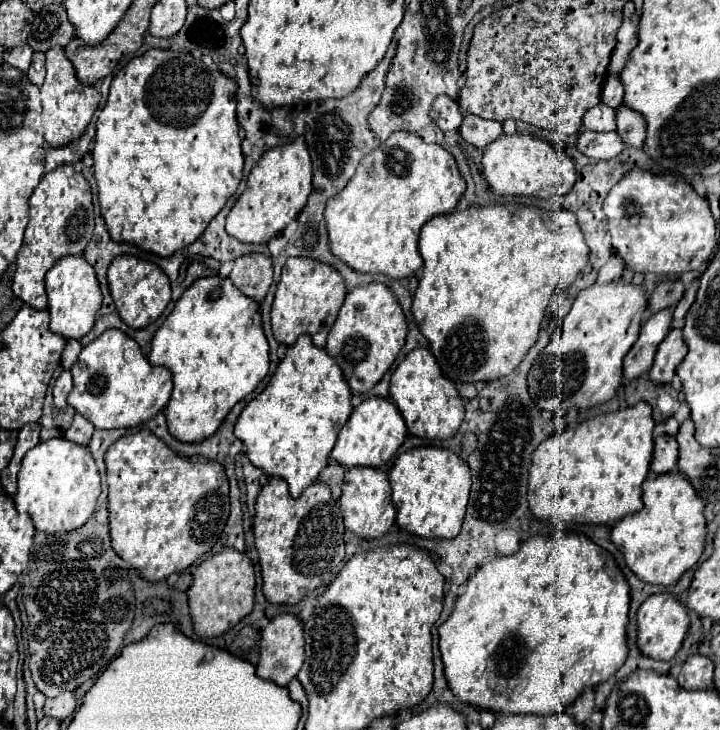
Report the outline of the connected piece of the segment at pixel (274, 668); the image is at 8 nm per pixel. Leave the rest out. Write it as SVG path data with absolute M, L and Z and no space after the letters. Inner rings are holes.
M278 615L270 621L270 625L262 631L262 641L260 641L260 661L256 665L256 675L272 681L280 687L286 687L300 671L304 661L304 631L302 631L302 621L294 615Z

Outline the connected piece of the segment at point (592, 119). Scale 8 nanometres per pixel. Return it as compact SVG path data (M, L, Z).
M598 105L586 111L584 115L584 127L590 131L606 133L606 131L616 131L616 111Z

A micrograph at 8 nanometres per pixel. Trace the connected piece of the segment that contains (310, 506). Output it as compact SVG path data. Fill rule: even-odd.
M272 477L258 493L254 515L264 597L274 605L296 605L312 589L326 583L344 559L344 535L340 505L324 483L312 483L298 499L292 499L286 481Z

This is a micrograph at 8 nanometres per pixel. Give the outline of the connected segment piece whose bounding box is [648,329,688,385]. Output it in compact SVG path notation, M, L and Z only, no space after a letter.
M670 329L670 333L664 337L664 341L660 343L660 347L656 351L652 369L648 371L650 381L668 385L672 381L672 377L676 375L676 367L686 357L686 351L688 351L688 347L682 339L682 329Z

